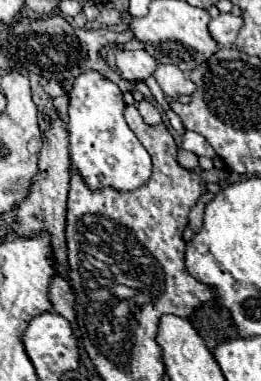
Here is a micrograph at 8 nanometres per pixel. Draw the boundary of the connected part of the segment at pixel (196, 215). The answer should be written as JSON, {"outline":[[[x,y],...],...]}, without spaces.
{"outline":[[[207,192],[207,194],[203,194],[203,196],[197,200],[197,204],[193,206],[193,210],[191,210],[191,214],[189,214],[189,228],[187,228],[187,232],[185,232],[185,240],[187,240],[187,242],[191,240],[191,236],[195,234],[195,230],[201,226],[201,222],[203,222],[203,210],[205,210],[207,202],[211,202],[213,198],[215,198],[215,194]]]}

